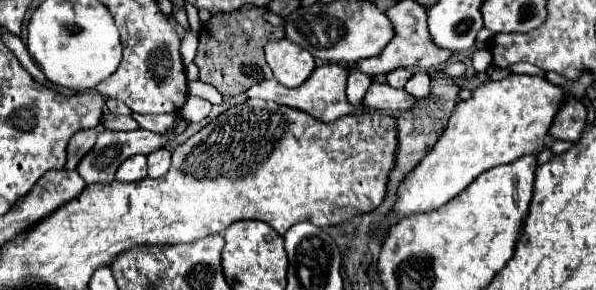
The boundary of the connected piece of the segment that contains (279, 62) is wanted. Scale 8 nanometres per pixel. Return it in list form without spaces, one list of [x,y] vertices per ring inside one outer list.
[[[287,38],[267,42],[265,58],[275,78],[287,88],[301,86],[315,68],[315,58],[295,42],[289,42]]]

